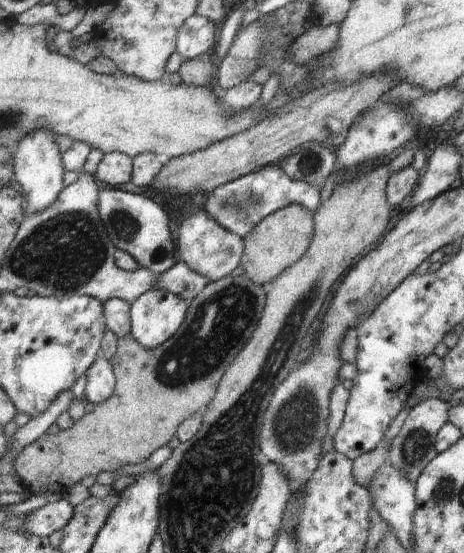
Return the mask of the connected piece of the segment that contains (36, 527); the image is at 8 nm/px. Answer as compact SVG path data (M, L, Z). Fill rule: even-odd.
M66 499L48 503L41 509L26 514L24 531L37 537L49 537L54 531L61 531L73 515L74 507Z

